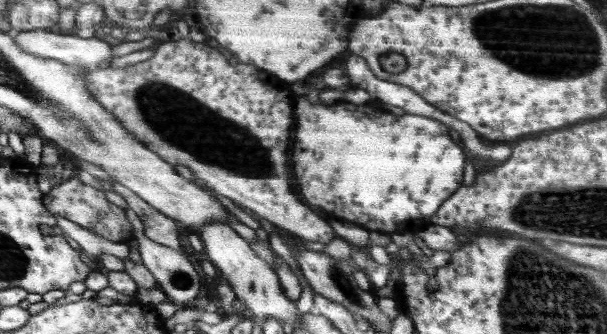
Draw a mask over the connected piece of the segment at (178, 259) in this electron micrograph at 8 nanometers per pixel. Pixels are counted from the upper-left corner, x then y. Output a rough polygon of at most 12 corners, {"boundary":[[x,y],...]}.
{"boundary":[[130,207],[144,263],[171,301],[191,302],[203,284],[181,249],[146,235]]}

